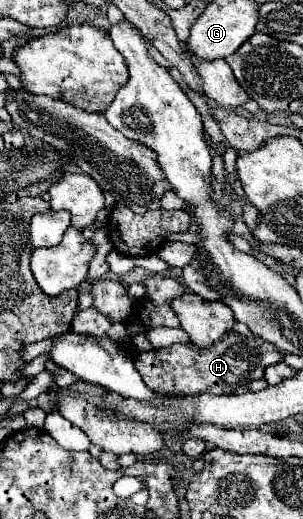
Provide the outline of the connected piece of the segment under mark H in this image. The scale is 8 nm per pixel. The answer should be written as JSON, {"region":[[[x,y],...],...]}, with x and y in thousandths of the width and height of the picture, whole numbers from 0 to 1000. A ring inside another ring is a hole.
{"region":[[[752,638],[733,653],[700,661],[700,669],[647,669],[634,661],[574,661],[541,672],[502,672],[455,684],[442,696],[455,719],[475,738],[521,753],[561,761],[759,761],[779,746],[818,742],[838,730],[871,726],[871,711],[884,703],[911,703],[937,692],[937,680],[911,672],[911,665],[858,653],[812,649],[779,638]]]}

